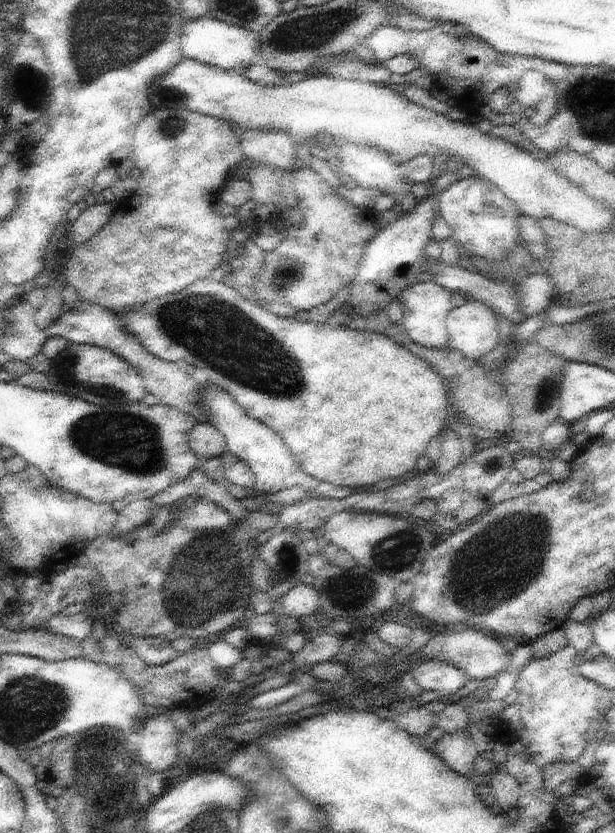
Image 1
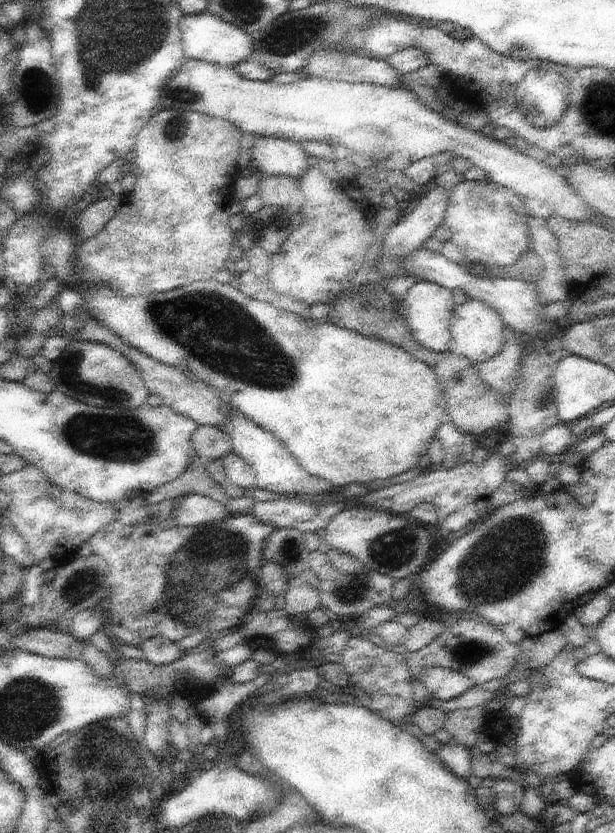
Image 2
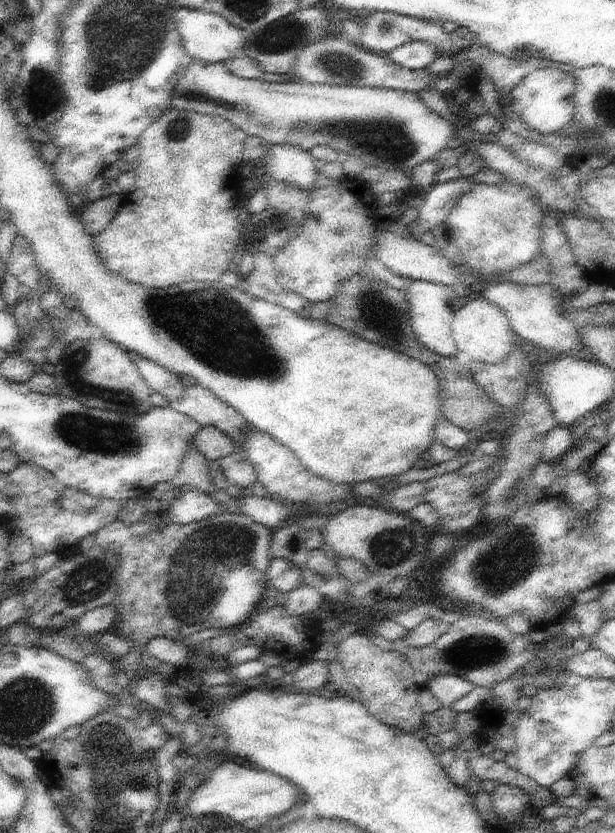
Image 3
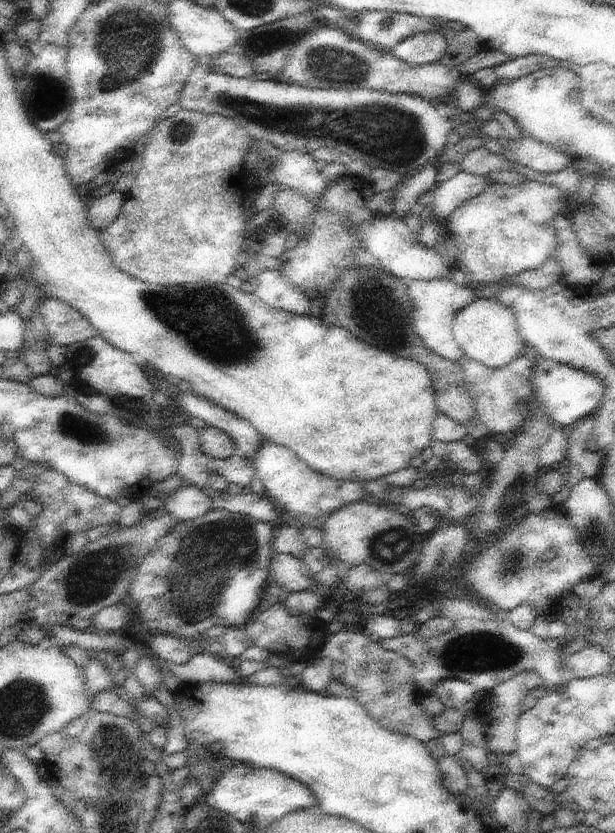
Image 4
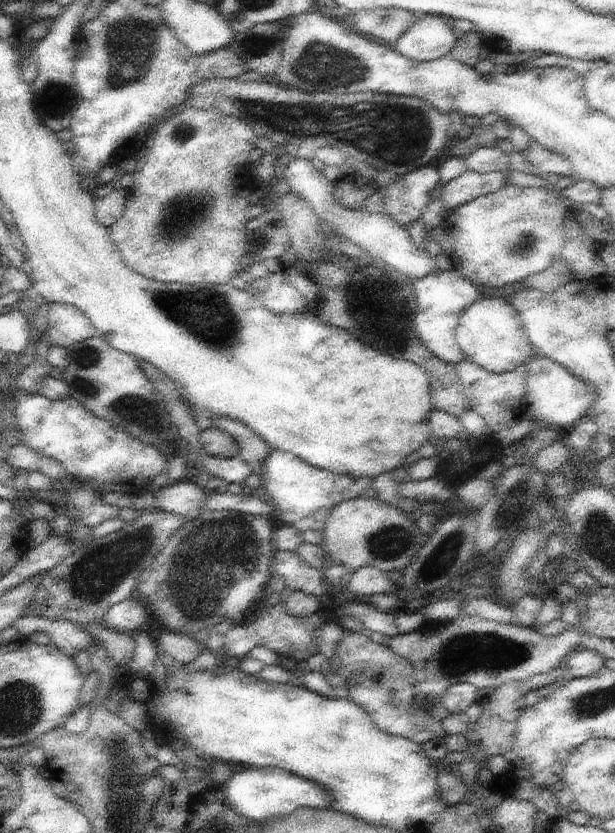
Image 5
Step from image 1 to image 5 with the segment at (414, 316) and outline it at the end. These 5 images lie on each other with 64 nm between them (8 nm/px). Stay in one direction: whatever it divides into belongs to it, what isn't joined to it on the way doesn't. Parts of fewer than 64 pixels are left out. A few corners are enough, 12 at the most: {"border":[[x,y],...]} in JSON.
{"border":[[456,266],[413,284],[414,328],[432,354],[466,358],[455,330],[483,297]]}

